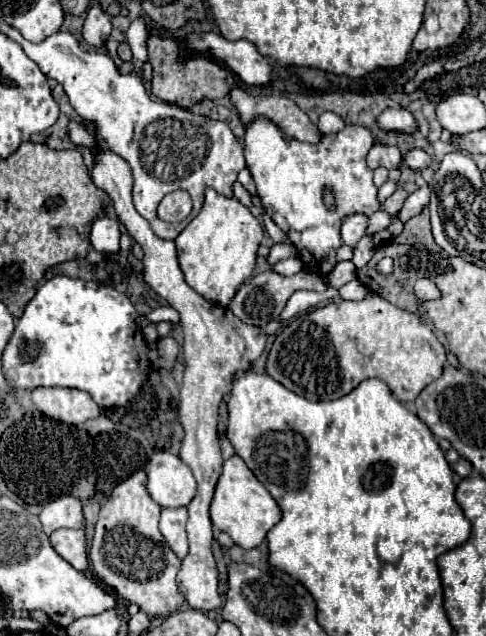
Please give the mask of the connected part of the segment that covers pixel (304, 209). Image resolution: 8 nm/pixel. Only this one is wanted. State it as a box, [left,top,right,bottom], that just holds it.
[245,117,381,277]

